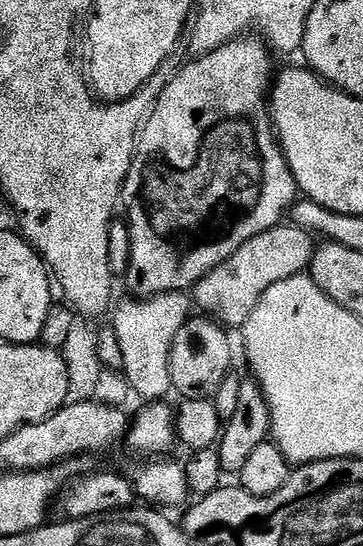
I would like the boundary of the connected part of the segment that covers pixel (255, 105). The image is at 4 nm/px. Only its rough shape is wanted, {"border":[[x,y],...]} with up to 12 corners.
{"border":[[241,35],[148,114],[124,180],[133,298],[285,220],[271,48]]}

